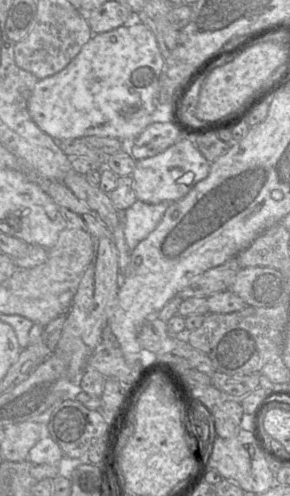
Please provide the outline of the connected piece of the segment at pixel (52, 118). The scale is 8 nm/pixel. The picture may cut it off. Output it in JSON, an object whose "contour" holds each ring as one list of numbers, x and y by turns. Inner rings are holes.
{"contour":[[143,23,93,34,63,70,38,80,29,97,29,114,55,140,99,136,132,142,152,123,164,65,157,39]]}

